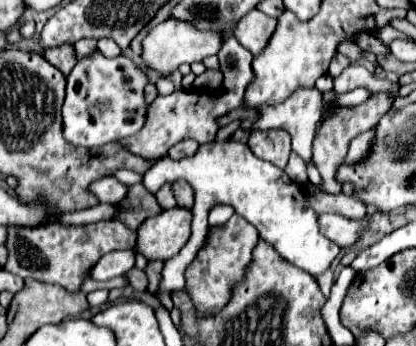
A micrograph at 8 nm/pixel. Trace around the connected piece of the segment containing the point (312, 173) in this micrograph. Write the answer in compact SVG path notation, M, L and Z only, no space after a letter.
M307 88L301 92L295 92L287 102L281 102L277 106L269 106L269 108L259 108L261 112L261 118L257 122L249 122L249 120L243 120L243 128L261 128L261 130L269 130L269 128L283 128L291 134L293 138L293 150L307 162L307 174L309 174L309 182L315 184L315 186L321 186L323 184L323 178L319 174L319 170L311 164L311 150L313 150L313 138L315 138L315 128L317 128L317 122L321 120L323 116L323 106L321 106L321 92L317 88Z

